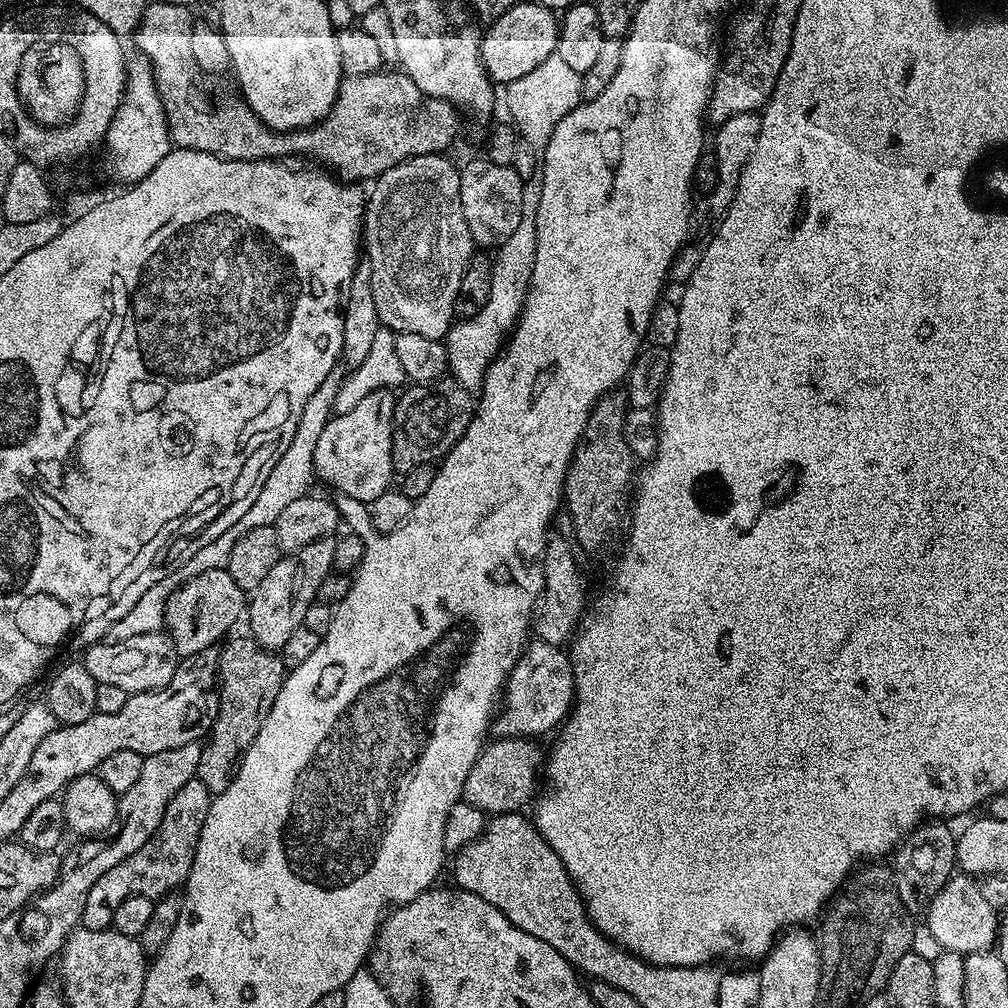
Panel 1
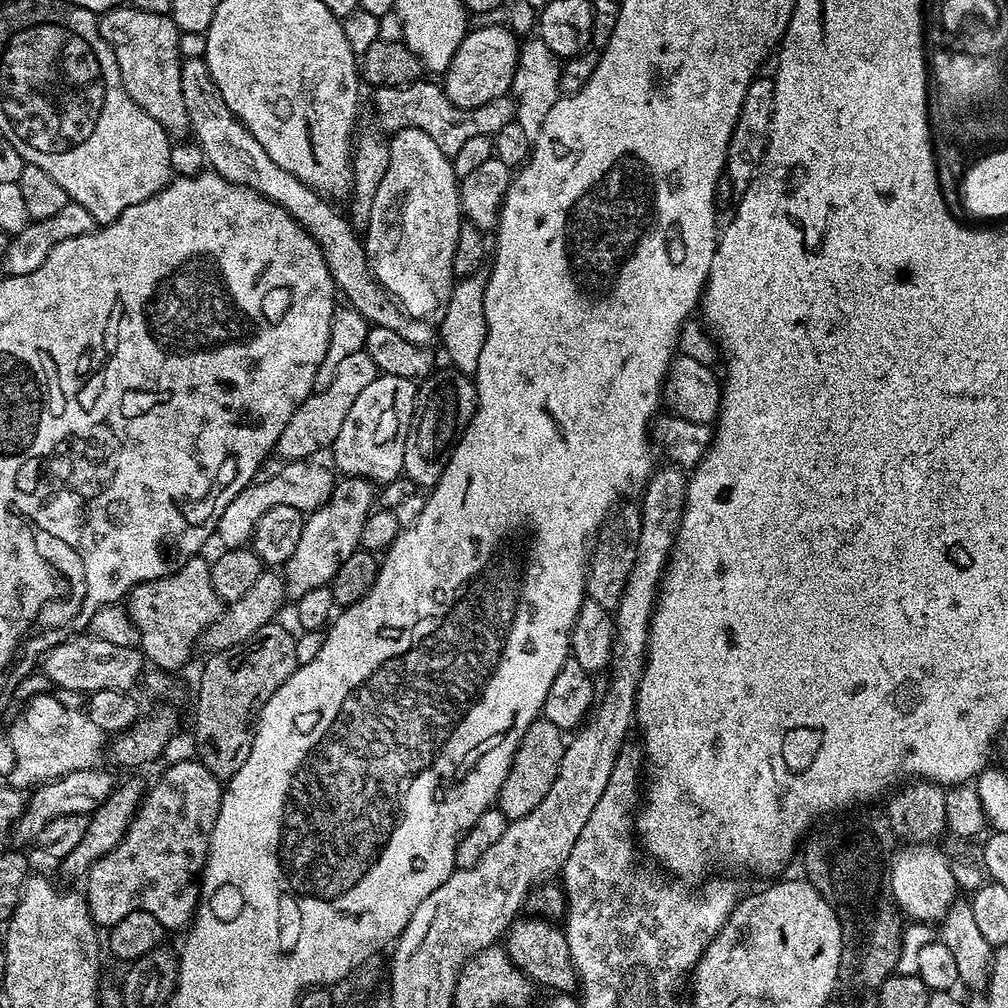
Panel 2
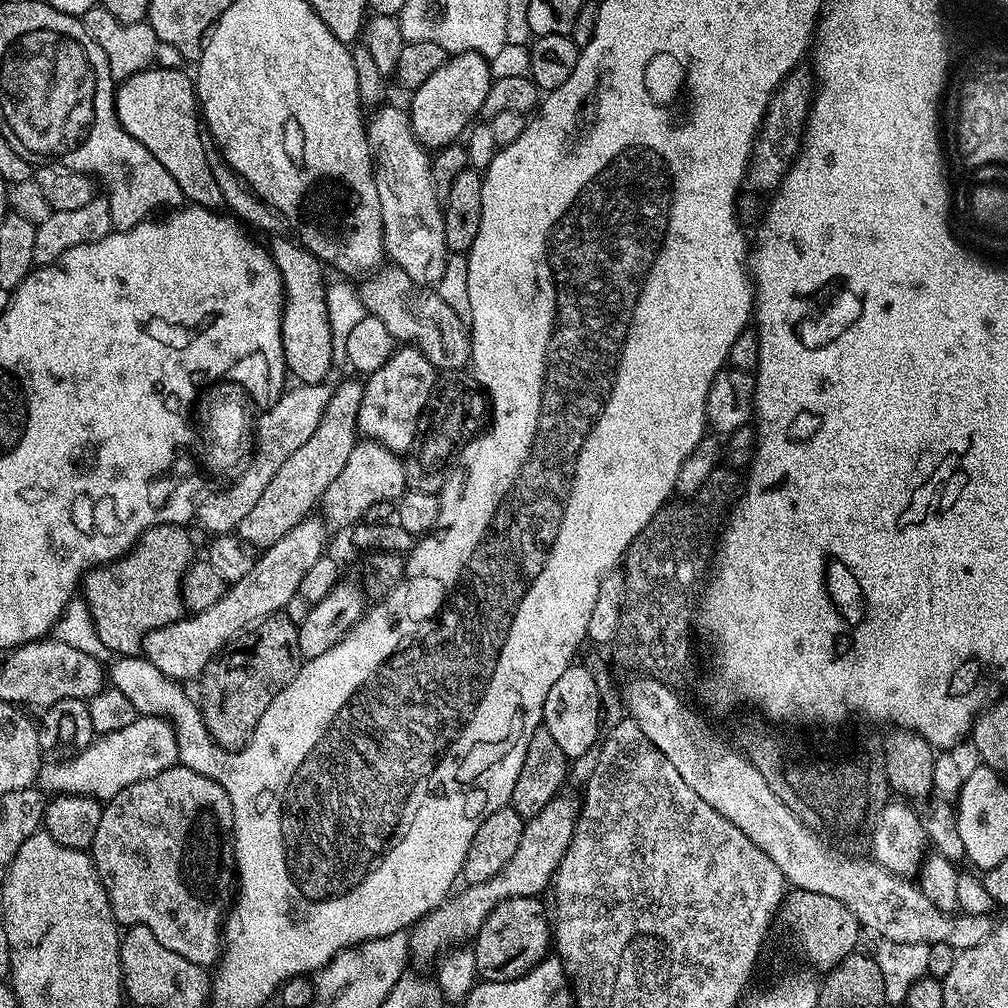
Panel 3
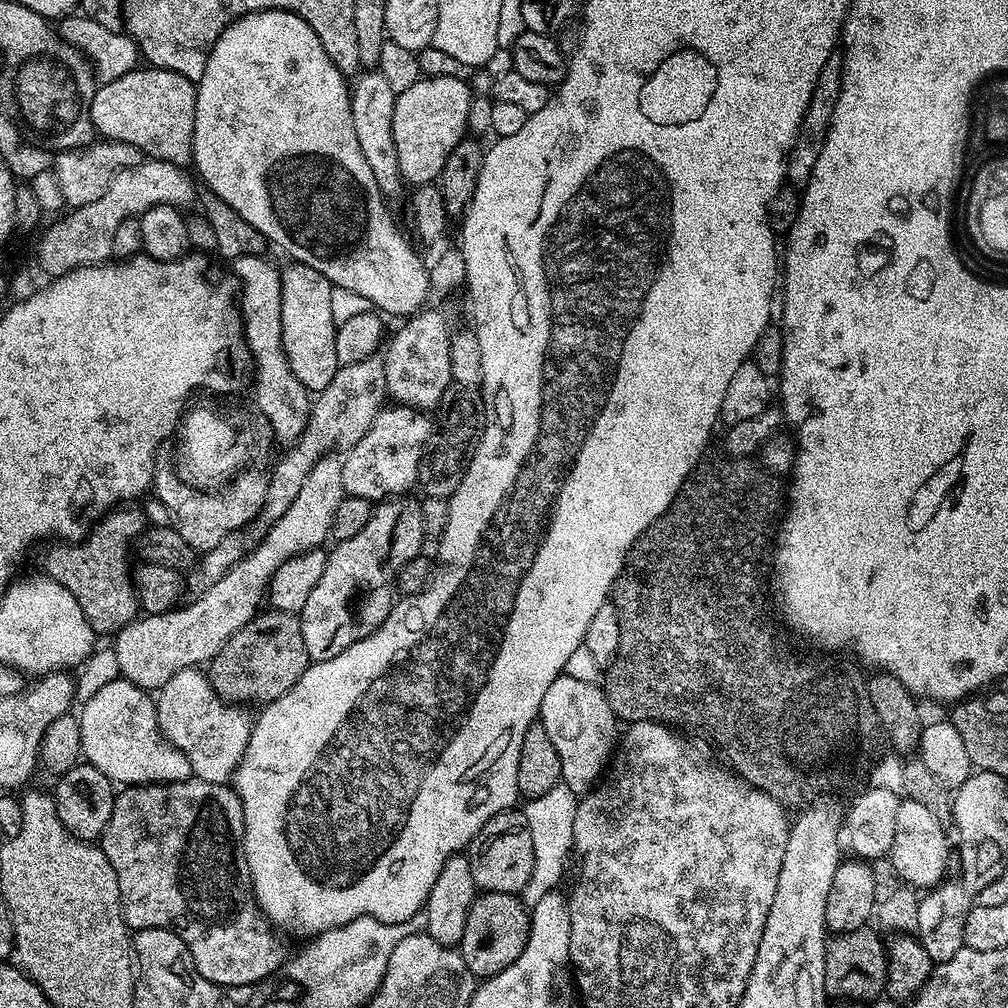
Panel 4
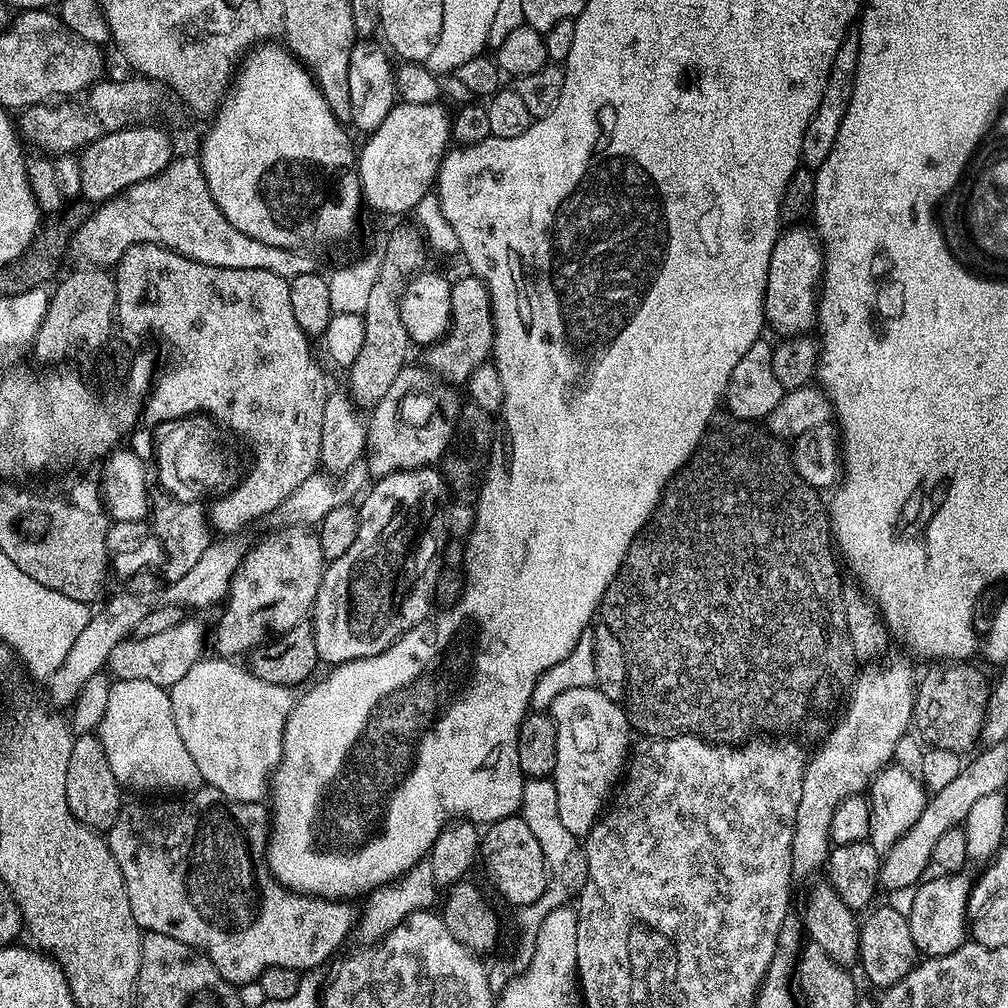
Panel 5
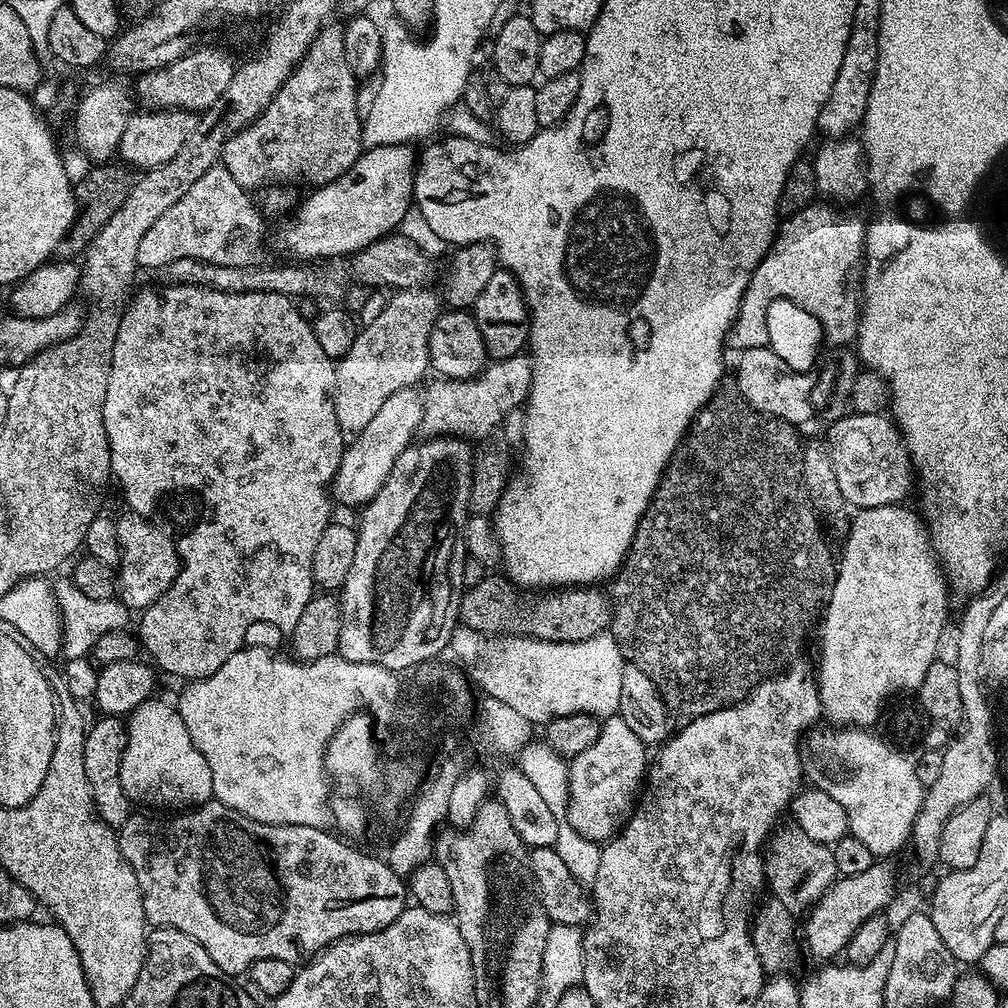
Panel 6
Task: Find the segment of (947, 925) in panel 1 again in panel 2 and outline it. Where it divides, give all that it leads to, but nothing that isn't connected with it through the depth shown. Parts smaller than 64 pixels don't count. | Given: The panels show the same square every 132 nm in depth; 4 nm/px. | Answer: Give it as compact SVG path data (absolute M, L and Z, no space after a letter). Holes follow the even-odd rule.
M905 843L890 856L890 895L899 911L916 922L939 922L958 899L958 887L948 859L935 843Z

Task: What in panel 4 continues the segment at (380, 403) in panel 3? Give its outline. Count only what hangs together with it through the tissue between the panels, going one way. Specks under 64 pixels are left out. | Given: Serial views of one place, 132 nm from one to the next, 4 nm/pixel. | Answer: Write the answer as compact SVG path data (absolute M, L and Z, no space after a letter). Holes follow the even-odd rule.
M421 310L415 316L407 317L393 336L391 333L382 354L388 383L387 395L396 399L393 401L397 405L417 410L435 409L444 392L454 383L451 350L453 329L448 329L448 320L442 313L428 311Z

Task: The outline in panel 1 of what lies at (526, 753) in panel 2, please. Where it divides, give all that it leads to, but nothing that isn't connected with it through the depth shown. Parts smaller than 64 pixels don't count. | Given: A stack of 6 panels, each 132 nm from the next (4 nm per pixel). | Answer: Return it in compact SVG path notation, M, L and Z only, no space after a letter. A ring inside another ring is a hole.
M496 738L481 751L480 756L470 766L464 782L463 803L478 806L488 814L520 812L523 804L533 799L537 791L532 779L536 776L536 759L541 759L542 748L532 738Z

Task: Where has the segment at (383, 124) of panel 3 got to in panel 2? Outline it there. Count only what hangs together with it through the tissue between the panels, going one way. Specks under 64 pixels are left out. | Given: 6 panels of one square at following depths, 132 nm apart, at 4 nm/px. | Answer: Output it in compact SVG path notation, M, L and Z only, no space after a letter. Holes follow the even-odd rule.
M401 128L395 133L388 140L388 153L390 166L386 170L386 178L382 178L378 186L378 194L374 196L374 210L370 210L366 229L368 237L364 236L362 243L372 275L384 286L392 280L390 292L402 311L408 316L432 318L454 285L454 250L458 246L458 230L462 223L458 177L452 168L452 160L438 150L438 142L417 128Z

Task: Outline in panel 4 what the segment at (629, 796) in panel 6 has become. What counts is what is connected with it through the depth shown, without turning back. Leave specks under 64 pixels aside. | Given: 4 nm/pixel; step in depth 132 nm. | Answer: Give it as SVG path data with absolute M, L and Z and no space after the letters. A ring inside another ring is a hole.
M561 674L554 682L550 682L550 690L546 690L546 698L542 698L538 722L550 734L550 742L554 742L554 750L558 750L558 762L562 762L560 779L574 794L585 794L596 787L603 777L618 744L618 721L610 710L610 702L604 697L603 687L590 681Z

